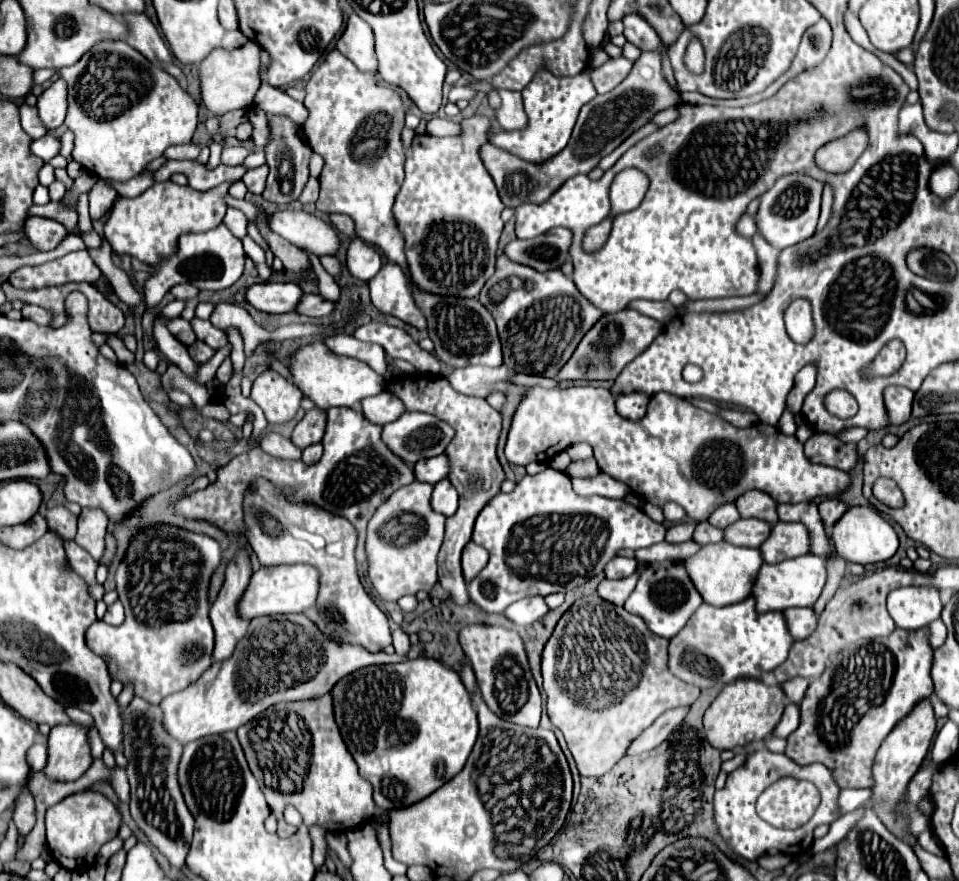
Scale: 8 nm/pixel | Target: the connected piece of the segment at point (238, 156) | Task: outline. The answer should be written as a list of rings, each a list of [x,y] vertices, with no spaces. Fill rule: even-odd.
[[[223,148],[223,152],[221,152],[221,162],[225,164],[225,166],[237,166],[237,164],[241,164],[245,158],[247,158],[247,150],[245,148]]]

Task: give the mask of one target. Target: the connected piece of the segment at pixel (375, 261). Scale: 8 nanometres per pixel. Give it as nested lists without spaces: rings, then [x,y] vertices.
[[[353,240],[347,250],[347,270],[351,276],[369,282],[381,270],[379,254],[363,240]]]

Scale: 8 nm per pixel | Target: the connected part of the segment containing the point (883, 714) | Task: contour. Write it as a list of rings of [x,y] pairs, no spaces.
[[[897,628],[891,636],[859,640],[845,646],[837,656],[833,656],[825,672],[815,678],[807,692],[801,708],[801,724],[789,734],[785,754],[797,764],[823,762],[835,776],[841,788],[873,788],[873,760],[883,742],[883,738],[925,698],[933,692],[933,680],[929,676],[933,650],[925,640],[927,628],[921,632],[905,632]]]

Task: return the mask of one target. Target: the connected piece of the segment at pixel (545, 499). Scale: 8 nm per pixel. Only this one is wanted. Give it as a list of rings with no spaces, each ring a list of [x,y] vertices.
[[[545,468],[541,474],[525,476],[513,492],[499,492],[479,512],[473,530],[473,542],[489,550],[489,564],[469,582],[469,598],[485,612],[503,612],[509,604],[527,596],[547,596],[555,592],[569,592],[589,578],[603,572],[605,564],[621,548],[649,548],[665,540],[663,524],[653,522],[641,508],[625,500],[605,500],[599,496],[577,496],[565,472]]]

